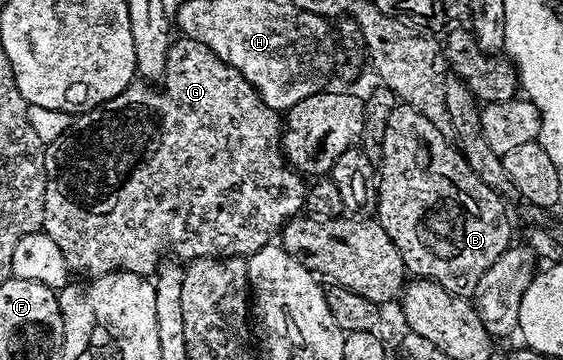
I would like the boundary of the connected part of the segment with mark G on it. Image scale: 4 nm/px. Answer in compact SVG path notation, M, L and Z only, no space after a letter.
M181 36L174 39L169 47L169 53L166 58L166 68L163 77L163 84L165 89L161 92L161 141L156 144L153 140L145 140L145 132L149 136L153 136L157 132L157 92L152 88L154 86L149 82L134 82L125 88L119 94L115 94L115 98L111 98L107 102L100 104L98 108L90 108L87 112L82 112L70 123L69 128L63 134L59 134L59 138L48 141L45 150L45 223L43 231L46 232L51 238L55 238L55 246L59 246L59 250L63 250L63 258L67 258L67 266L70 273L79 275L81 278L96 278L99 276L106 276L112 272L130 272L136 276L143 276L146 278L152 277L157 271L159 263L160 252L164 248L170 248L174 252L174 257L180 258L182 261L188 262L191 260L199 260L203 256L239 256L248 258L257 252L265 244L270 243L284 228L288 220L293 219L304 209L305 206L305 190L307 187L307 180L298 169L290 166L283 155L283 120L279 115L278 109L267 106L262 100L261 95L251 86L251 82L247 82L247 78L243 78L243 74L239 74L239 70L235 70L231 66L227 66L227 62L223 62L211 50L207 50L207 46L203 46L203 42L195 42L189 36Z

